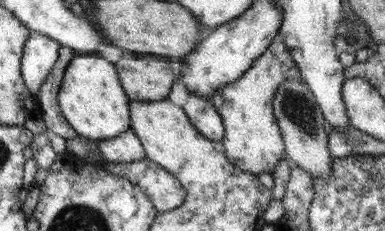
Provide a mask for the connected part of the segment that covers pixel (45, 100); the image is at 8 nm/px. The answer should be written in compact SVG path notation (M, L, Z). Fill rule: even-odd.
M66 46L60 48L59 60L36 96L37 112L43 117L48 130L52 130L54 134L58 134L58 136L62 136L65 139L79 138L79 134L60 113L57 102L57 92L59 91L65 70L72 58L74 58L74 55L75 52L70 48Z

